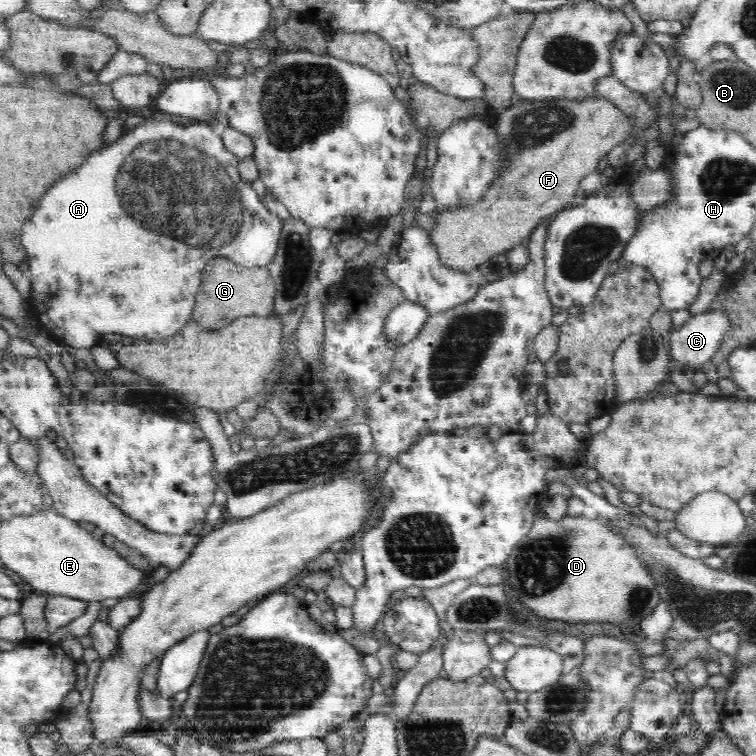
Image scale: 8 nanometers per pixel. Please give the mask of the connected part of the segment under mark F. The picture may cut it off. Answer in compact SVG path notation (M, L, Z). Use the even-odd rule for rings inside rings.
M564 98L516 100L504 112L496 114L496 117L493 132L503 152L503 159L497 164L499 175L477 201L452 207L452 212L440 212L436 218L436 228L430 232L427 240L435 248L439 264L449 270L479 268L492 260L492 257L520 246L534 227L544 220L550 220L556 212L563 212L564 208L572 204L576 190L580 188L580 180L586 178L590 172L596 172L600 160L607 158L608 152L614 146L628 140L634 126L634 119L630 119L622 109L603 98L586 98L580 102Z

